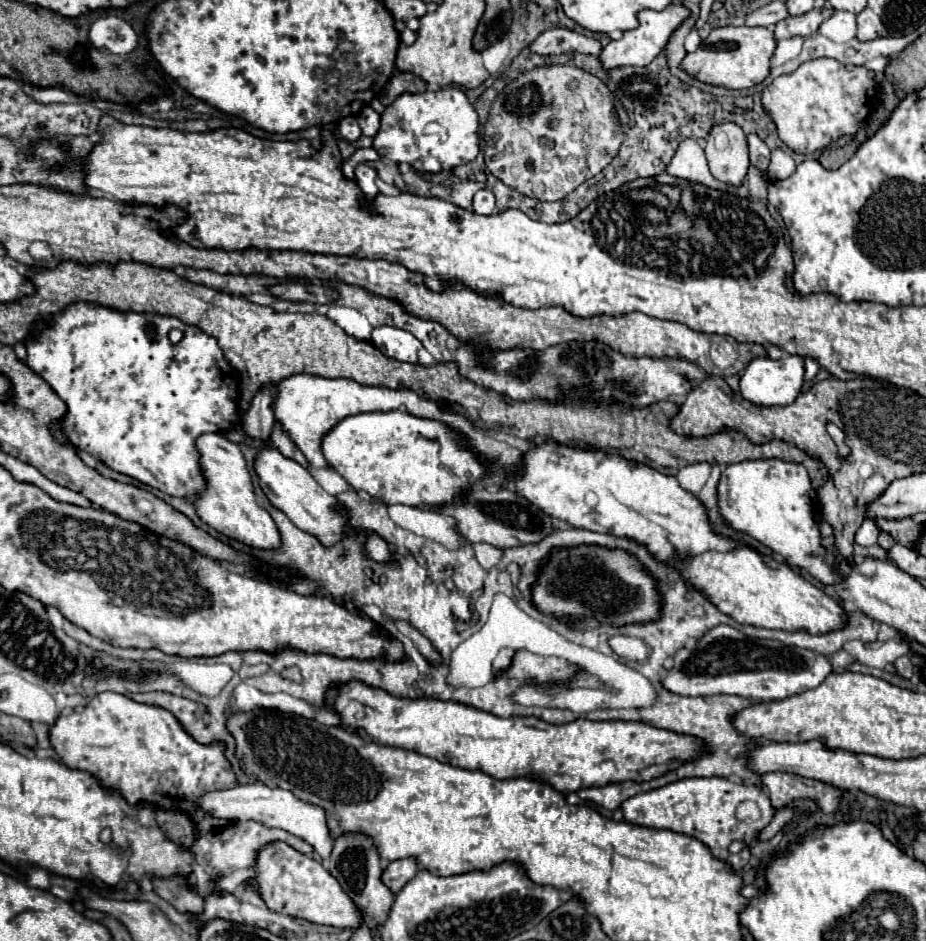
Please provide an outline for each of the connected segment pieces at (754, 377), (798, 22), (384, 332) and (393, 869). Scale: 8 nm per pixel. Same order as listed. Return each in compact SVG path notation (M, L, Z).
M785 355L779 361L773 361L769 357L759 357L759 359L753 359L743 371L741 381L739 381L739 391L743 399L747 399L749 403L755 403L757 407L787 405L787 403L793 403L797 395L801 393L803 373L805 373L803 357L799 355Z
M811 9L805 15L787 17L787 19L779 21L775 25L773 35L775 35L775 39L791 39L791 37L815 35L825 17L827 17L827 13L823 9Z
M377 327L373 329L371 337L373 345L383 351L383 355L403 361L403 363L417 363L417 351L421 349L421 341L415 339L409 331L397 327Z
M397 859L391 861L385 869L383 869L383 883L391 889L391 893L399 893L403 889L403 885L407 881L411 881L417 873L417 865L415 859Z

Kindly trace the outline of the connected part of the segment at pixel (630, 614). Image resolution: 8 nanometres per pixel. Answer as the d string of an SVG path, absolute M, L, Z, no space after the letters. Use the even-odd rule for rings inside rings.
M577 545L553 547L547 553L531 585L531 603L539 613L563 619L571 627L579 623L587 623L587 627L593 627L593 623L625 627L659 619L663 597L657 589L657 579L631 553L623 549Z

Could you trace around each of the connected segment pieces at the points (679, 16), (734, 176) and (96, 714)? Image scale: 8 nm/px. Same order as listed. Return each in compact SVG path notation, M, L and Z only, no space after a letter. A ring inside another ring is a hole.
M671 5L665 7L663 11L639 11L639 27L625 31L621 39L609 41L601 53L599 53L599 63L605 71L611 71L615 67L645 67L651 63L667 45L669 35L681 25L681 21L689 15L689 11L683 5Z
M723 123L713 127L705 143L705 155L715 179L733 187L745 183L749 169L749 151L745 133L739 125Z
M99 693L91 699L83 713L73 711L69 715L61 715L49 729L49 741L53 751L59 755L59 759L63 759L67 767L91 773L101 787L105 787L107 791L121 793L121 797L131 805L141 799L153 805L161 805L161 795L165 795L169 801L195 801L207 791L229 789L237 785L231 765L223 755L221 743L199 745L169 711L137 703L119 693Z

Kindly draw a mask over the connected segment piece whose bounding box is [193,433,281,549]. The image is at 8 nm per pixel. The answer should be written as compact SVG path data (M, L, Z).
M205 433L197 439L197 449L201 453L201 469L207 481L207 489L193 501L201 521L205 521L225 537L241 541L253 549L279 549L279 529L269 511L257 503L251 473L239 445L229 441L221 433Z

